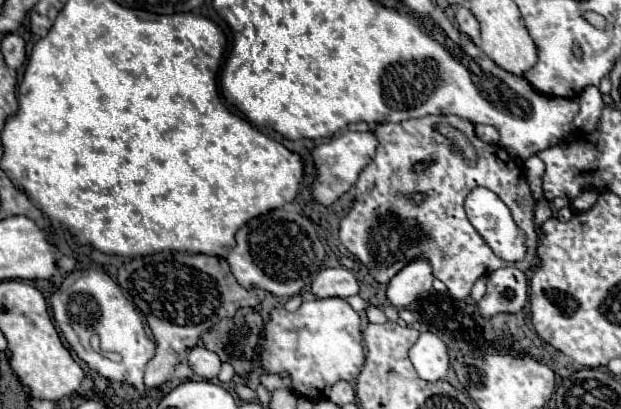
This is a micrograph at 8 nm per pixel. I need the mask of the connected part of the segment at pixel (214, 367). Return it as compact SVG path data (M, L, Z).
M196 345L188 353L188 365L202 379L216 379L220 373L220 357L214 351L208 351L204 345Z

